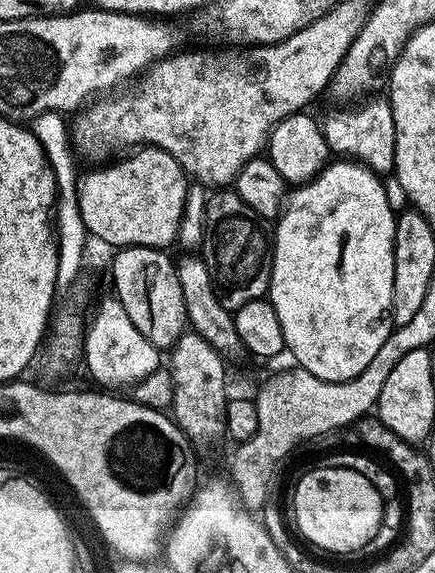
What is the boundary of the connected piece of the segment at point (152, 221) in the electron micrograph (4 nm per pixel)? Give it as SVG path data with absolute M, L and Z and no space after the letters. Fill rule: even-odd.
M146 145L140 146L138 149L132 150L128 159L119 159L116 163L111 163L108 167L99 167L96 171L87 171L78 176L77 182L79 188L77 189L77 201L81 209L81 217L85 221L88 232L92 236L95 235L103 243L112 243L112 248L122 249L124 247L157 247L160 249L170 248L170 243L174 244L179 237L179 223L182 221L183 206L186 201L187 188L189 186L188 176L183 170L183 166L173 157L169 157L169 153L165 153L159 147L148 147Z

